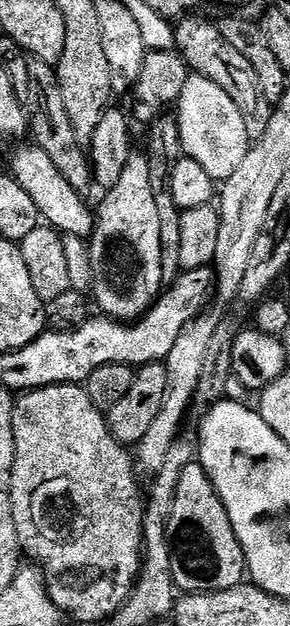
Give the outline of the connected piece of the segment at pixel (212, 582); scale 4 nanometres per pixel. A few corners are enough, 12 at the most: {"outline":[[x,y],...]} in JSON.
{"outline":[[203,465],[181,470],[167,535],[184,593],[244,583],[247,559]]}

